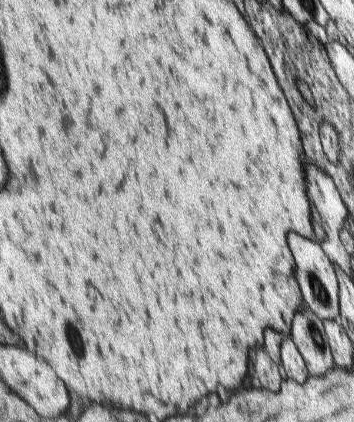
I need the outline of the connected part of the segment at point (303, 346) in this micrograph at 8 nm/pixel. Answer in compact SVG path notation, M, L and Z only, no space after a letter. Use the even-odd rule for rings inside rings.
M304 311L298 312L294 318L293 330L290 338L298 348L300 355L306 362L309 376L320 377L334 365L333 355L329 343L324 343L318 329L312 329L310 319Z

